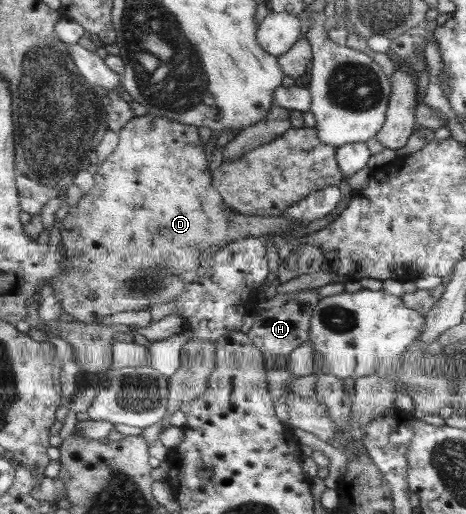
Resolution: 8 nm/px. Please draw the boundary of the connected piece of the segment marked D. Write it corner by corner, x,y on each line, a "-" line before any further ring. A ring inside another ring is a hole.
152,114
140,117
133,116
124,123
124,126
117,132
117,145
115,149
102,161
98,163
96,174
93,175
94,184
88,193
82,197
74,207
70,207
68,214
60,221
60,241
58,246
65,252
65,260
62,262
63,272
51,278
48,284
50,294
60,301
63,312
69,314
74,321
86,323
98,323
105,316
122,312
123,310
146,310
152,305
158,306
161,303
172,302
185,291
185,281
181,280
180,274
186,271
194,271
201,267
202,256
221,250
234,240
245,239
246,237
261,237
274,234
279,230
292,230
295,222
284,214
273,217
261,217
254,215
242,215
234,213
221,199
220,193
214,186
210,186
210,174
208,174
208,162
202,154
202,144
196,134
196,127
189,124
182,124
172,119
160,118

